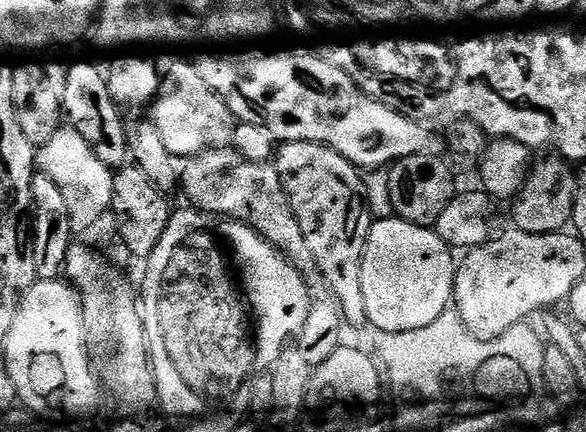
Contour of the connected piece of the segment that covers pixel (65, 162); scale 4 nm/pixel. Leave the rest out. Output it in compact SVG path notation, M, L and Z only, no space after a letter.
M69 125L58 128L47 143L41 144L36 151L36 167L41 174L52 177L56 181L60 193L64 193L64 202L68 204L68 217L75 233L86 231L94 227L105 215L108 215L112 205L112 185L115 172L76 133L76 129Z

